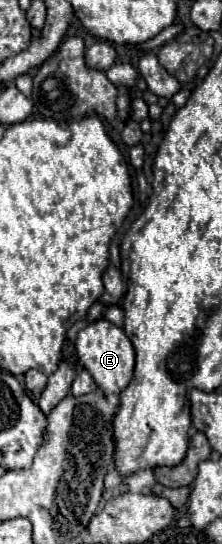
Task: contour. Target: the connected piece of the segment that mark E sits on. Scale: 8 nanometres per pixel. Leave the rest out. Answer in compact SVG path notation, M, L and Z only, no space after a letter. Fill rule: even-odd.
M96 319L88 327L84 327L78 337L76 337L76 353L80 363L84 365L86 371L96 379L98 387L104 393L120 393L130 381L132 381L132 371L134 371L134 347L126 333L110 323L108 319Z

